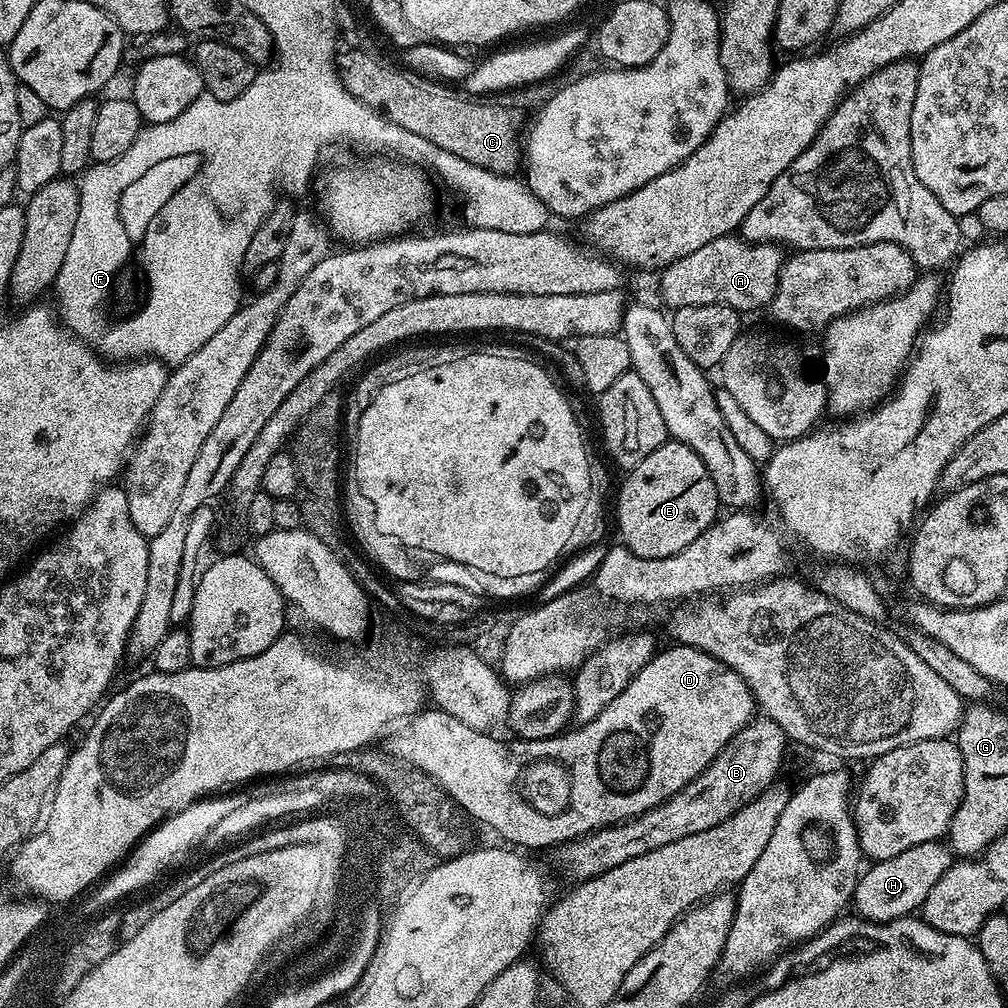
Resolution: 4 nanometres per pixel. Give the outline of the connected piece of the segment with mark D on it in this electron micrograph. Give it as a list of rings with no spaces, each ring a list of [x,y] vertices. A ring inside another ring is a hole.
[[[676,644],[671,647],[665,652],[664,649],[657,651],[652,660],[646,662],[646,666],[642,666],[642,670],[626,686],[626,690],[622,690],[622,694],[618,694],[618,698],[610,701],[600,711],[598,718],[594,718],[589,724],[579,725],[575,729],[577,732],[564,730],[559,735],[546,737],[544,740],[523,740],[519,738],[495,740],[492,734],[474,730],[470,726],[466,726],[466,722],[458,722],[458,718],[454,718],[450,714],[439,710],[431,710],[432,712],[420,710],[396,726],[401,726],[401,728],[393,727],[387,733],[386,742],[396,753],[408,756],[420,766],[428,767],[428,772],[433,772],[436,775],[436,780],[444,780],[444,785],[447,788],[452,788],[452,796],[460,799],[460,806],[466,806],[469,810],[476,812],[477,818],[488,818],[495,828],[500,828],[500,833],[503,836],[514,837],[514,845],[521,849],[546,848],[550,844],[559,846],[565,842],[574,841],[579,836],[587,836],[588,833],[596,831],[597,828],[622,824],[626,820],[641,816],[643,812],[654,806],[664,804],[671,796],[678,794],[678,790],[682,790],[691,780],[702,775],[714,762],[714,758],[718,758],[720,751],[757,715],[758,705],[756,699],[752,697],[752,691],[748,689],[741,676],[734,674],[734,670],[730,670],[730,666],[718,662],[718,658],[714,658],[702,650],[691,648],[685,644]]]

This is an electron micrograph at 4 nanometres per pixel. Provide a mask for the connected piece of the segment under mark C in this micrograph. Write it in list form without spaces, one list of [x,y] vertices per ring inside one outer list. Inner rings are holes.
[[[344,50],[337,55],[336,70],[340,80],[366,106],[386,117],[390,122],[434,142],[458,158],[466,158],[474,166],[482,166],[499,176],[513,175],[522,164],[522,124],[512,108],[500,104],[479,104],[476,98],[459,100],[449,85],[403,67],[391,68],[375,60],[368,50]]]

